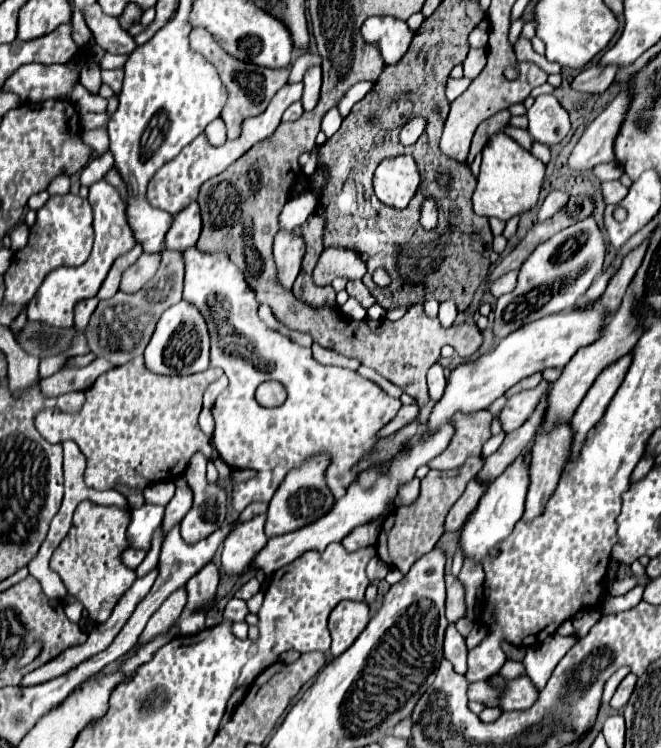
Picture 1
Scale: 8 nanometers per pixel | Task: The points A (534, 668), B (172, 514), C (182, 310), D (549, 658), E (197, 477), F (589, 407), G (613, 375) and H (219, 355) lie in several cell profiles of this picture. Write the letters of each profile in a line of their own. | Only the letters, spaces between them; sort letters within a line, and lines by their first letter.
A D
B
C
E
F G
H

